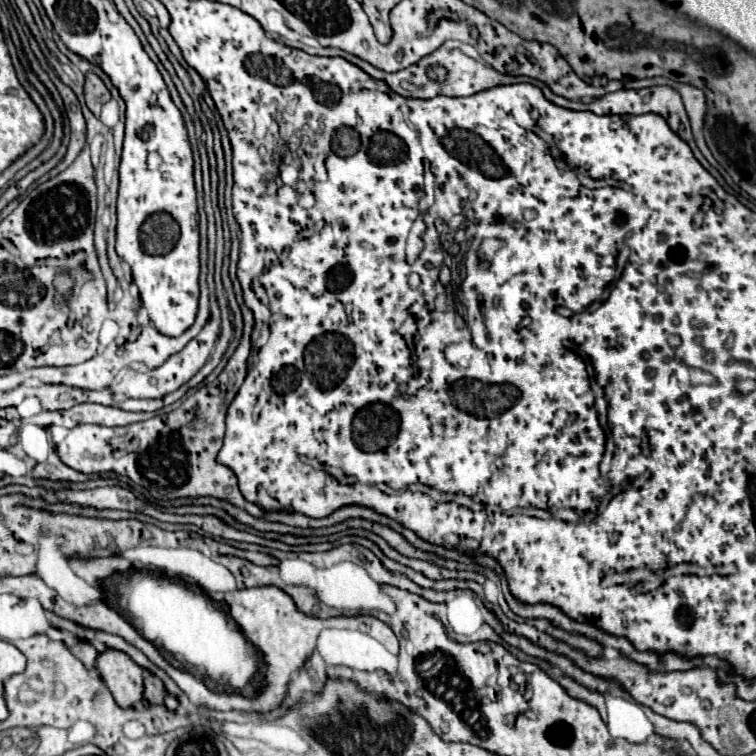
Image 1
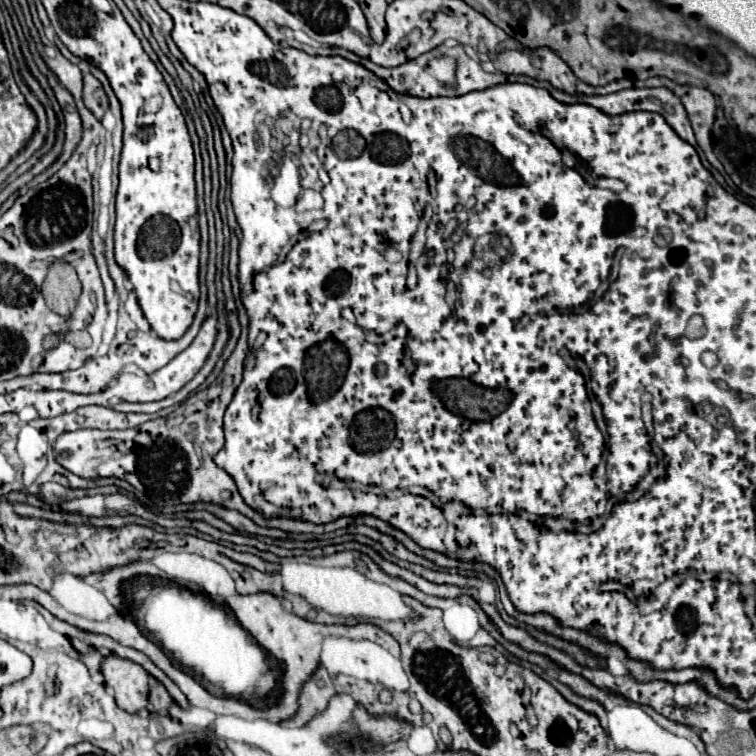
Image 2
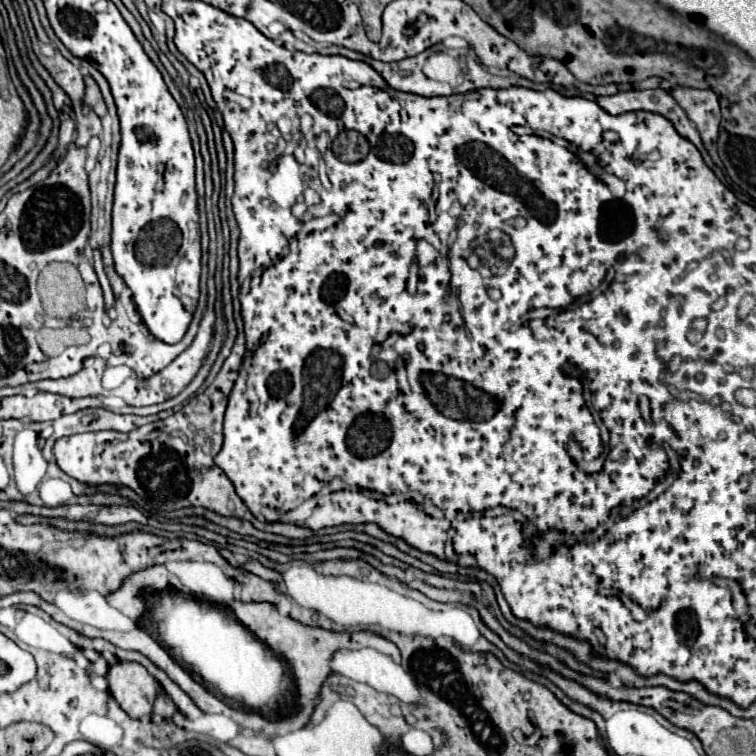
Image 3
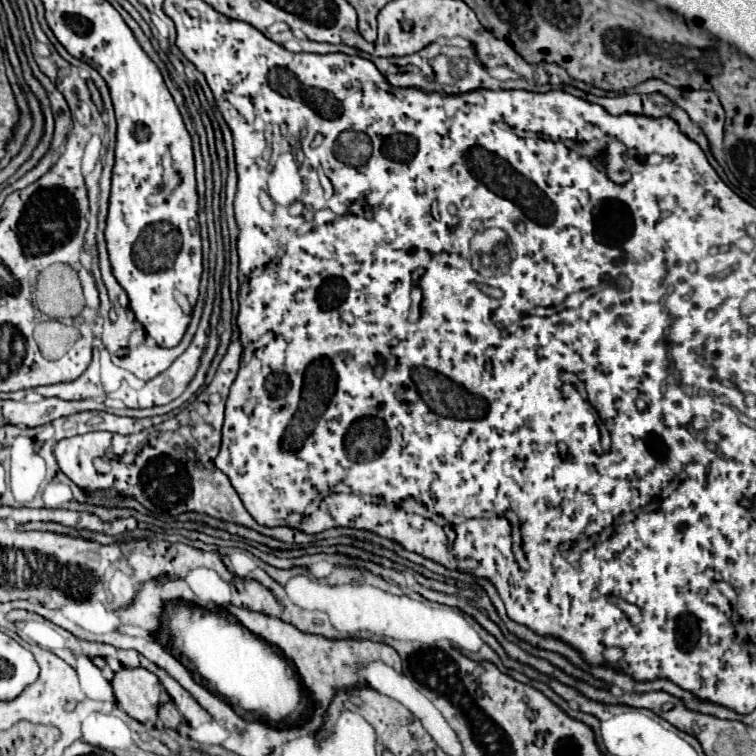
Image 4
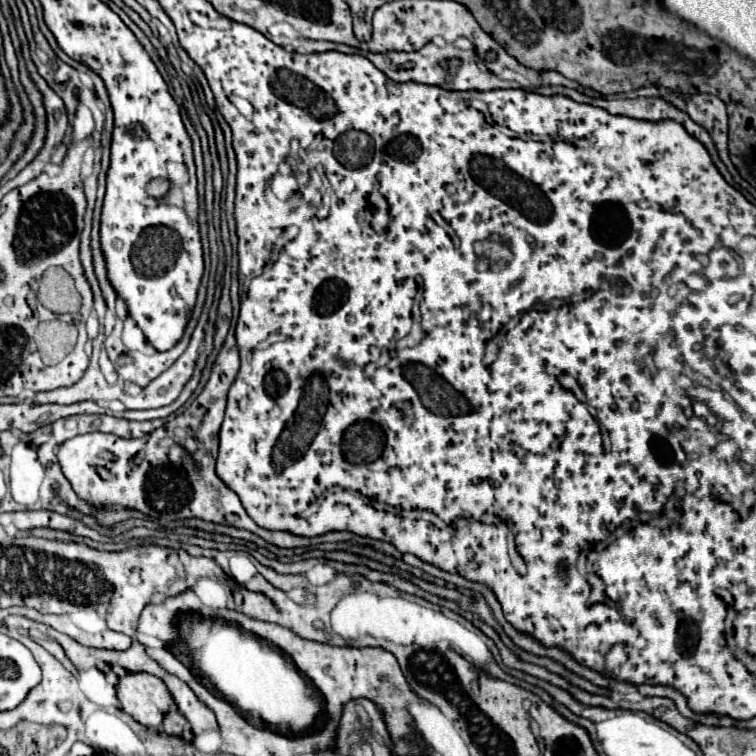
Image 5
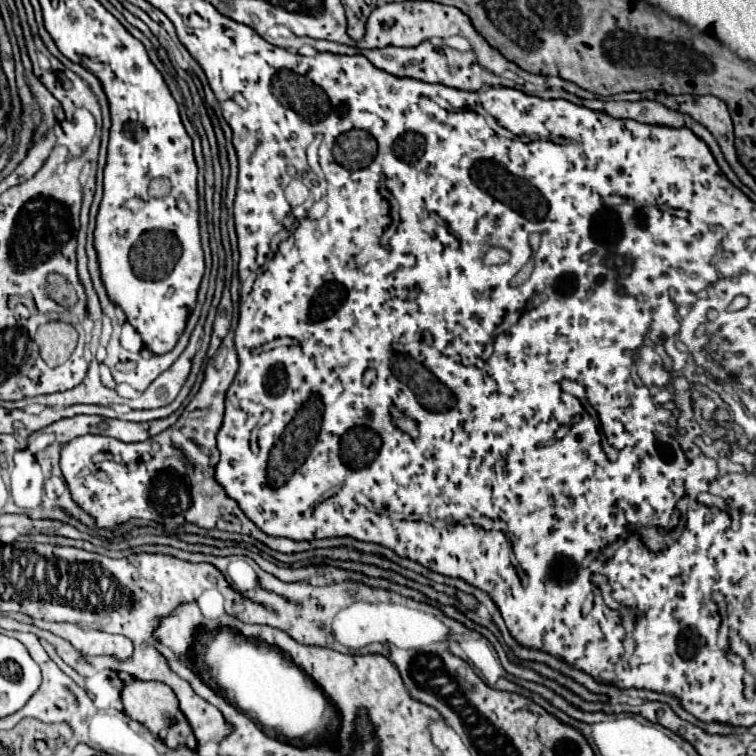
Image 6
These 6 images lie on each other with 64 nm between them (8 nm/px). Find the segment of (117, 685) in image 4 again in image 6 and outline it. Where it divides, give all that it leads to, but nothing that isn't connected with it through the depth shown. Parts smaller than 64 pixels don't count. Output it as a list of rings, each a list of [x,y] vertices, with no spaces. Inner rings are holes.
[[[132,678],[130,682],[124,682],[120,698],[126,706],[126,714],[156,736],[160,736],[160,732],[166,730],[180,714],[172,688],[158,680]]]

